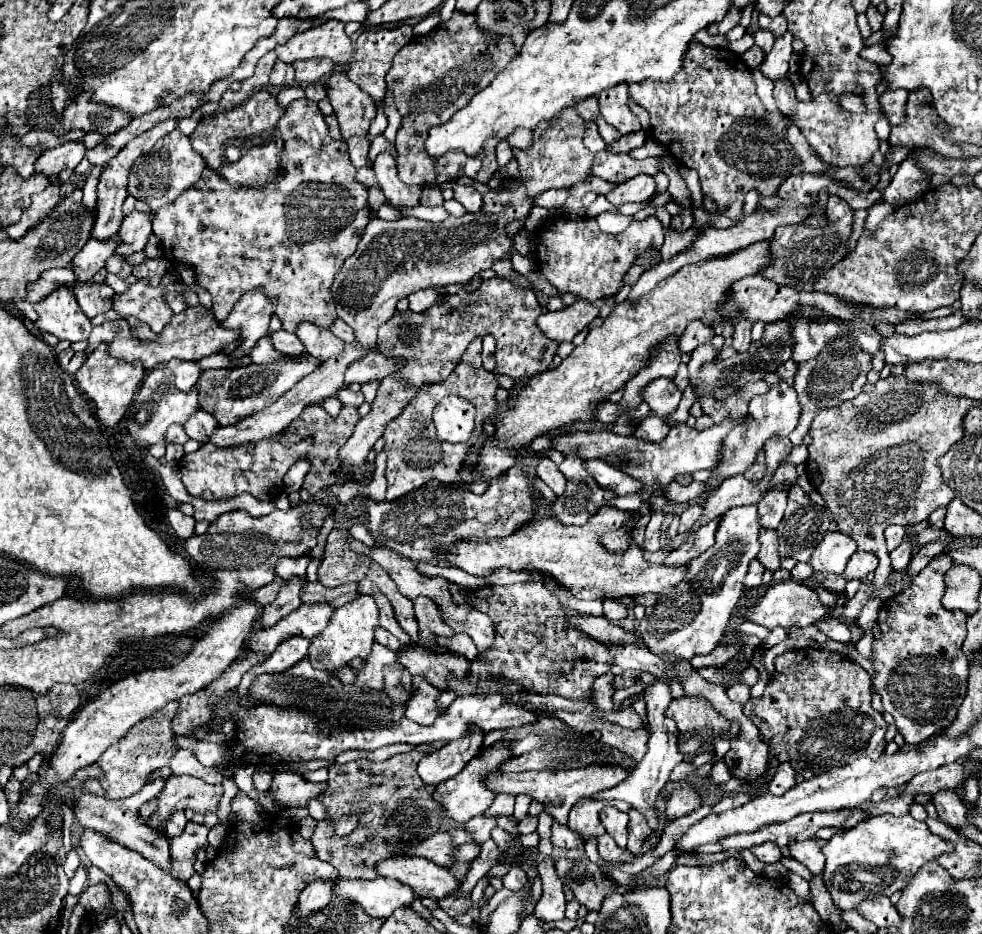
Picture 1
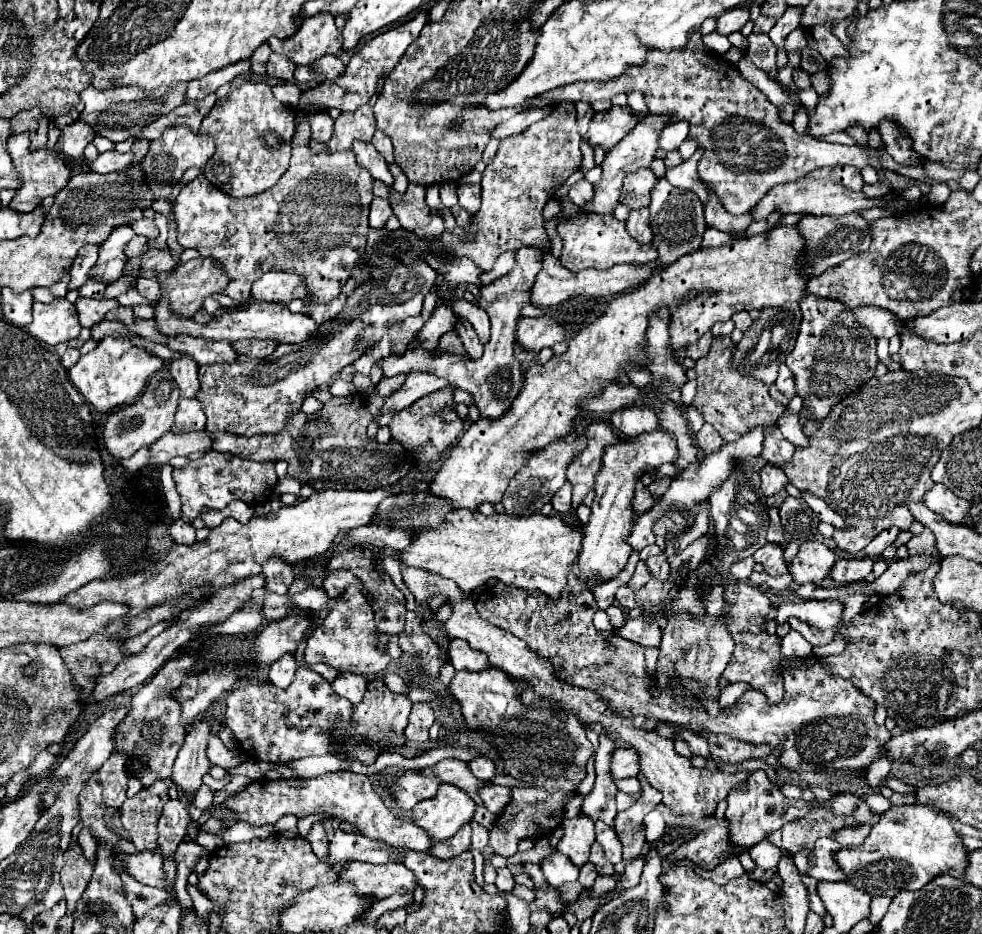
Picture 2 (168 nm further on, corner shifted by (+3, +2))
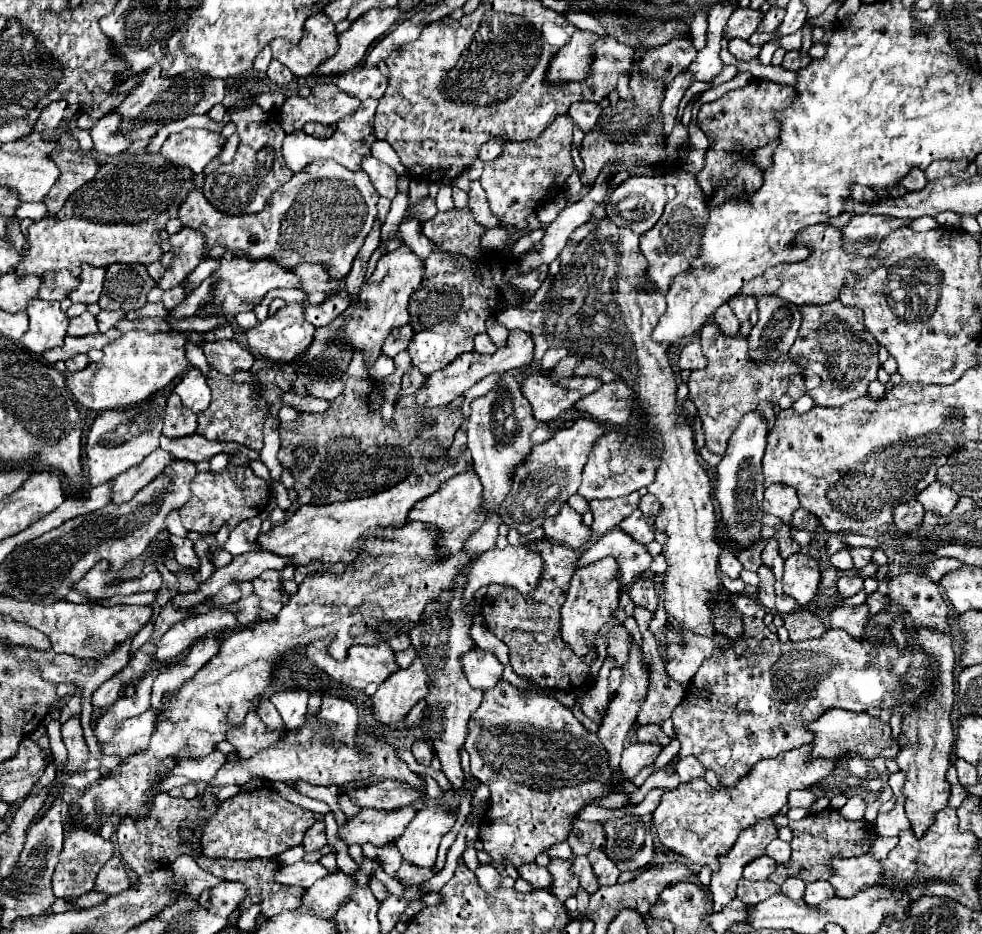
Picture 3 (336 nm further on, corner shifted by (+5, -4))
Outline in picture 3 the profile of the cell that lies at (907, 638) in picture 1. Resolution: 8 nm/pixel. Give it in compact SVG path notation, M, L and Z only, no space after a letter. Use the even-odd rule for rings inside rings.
M915 572L899 574L893 576L889 582L889 606L881 610L879 614L871 616L867 626L865 626L865 638L853 638L845 630L827 630L823 638L817 640L801 640L801 642L781 642L777 634L769 632L767 626L763 624L765 608L755 600L745 594L729 594L729 600L737 608L743 620L743 634L737 638L729 638L723 632L715 632L715 650L713 656L707 658L701 668L697 670L695 678L687 686L687 696L683 702L673 710L673 726L677 740L681 744L679 756L695 756L705 768L713 770L723 786L733 786L739 776L745 776L763 758L777 758L783 752L795 750L813 736L801 728L799 722L803 720L815 720L825 712L827 708L845 708L853 712L867 712L869 708L881 708L889 710L891 714L913 714L917 710L917 702L921 696L927 696L939 682L939 668L919 644L909 646L899 652L897 642L893 638L893 620L903 618L905 626L905 636L917 636L919 628L931 628L943 634L953 636L953 626L951 626L951 610L945 602L945 598L939 592L939 586Z

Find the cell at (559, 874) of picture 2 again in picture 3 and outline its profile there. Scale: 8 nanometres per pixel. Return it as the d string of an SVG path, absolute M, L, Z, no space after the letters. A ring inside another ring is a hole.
M533 862L533 864L525 864L525 866L517 868L517 870L519 870L521 878L525 878L527 882L531 882L535 888L549 888L551 882L553 882L549 870L537 866L535 862Z

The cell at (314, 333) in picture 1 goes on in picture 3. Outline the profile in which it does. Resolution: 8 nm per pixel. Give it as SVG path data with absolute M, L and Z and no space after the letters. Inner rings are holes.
M287 304L279 308L273 316L267 316L267 320L259 322L255 328L249 328L243 332L249 348L255 354L269 360L293 360L311 344L313 334L315 334L315 326L305 320L303 308L299 304Z

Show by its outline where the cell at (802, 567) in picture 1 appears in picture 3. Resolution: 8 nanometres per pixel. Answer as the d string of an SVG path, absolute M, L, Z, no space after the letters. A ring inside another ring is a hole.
M723 573L720 574L720 578L722 585L730 593L740 593L745 588L745 583L742 580L740 580L740 578L732 580Z

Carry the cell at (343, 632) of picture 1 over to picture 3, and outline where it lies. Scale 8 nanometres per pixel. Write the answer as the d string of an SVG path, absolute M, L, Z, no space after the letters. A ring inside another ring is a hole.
M311 642L311 644L305 646L305 658L311 664L315 664L319 670L327 672L335 682L341 682L349 688L359 688L359 690L363 690L371 682L381 684L383 680L387 680L393 674L393 670L399 668L395 664L395 656L393 656L393 652L387 644L381 644L380 646L353 645L347 652L347 658L343 662L337 662L329 656L327 650L317 650L317 642Z

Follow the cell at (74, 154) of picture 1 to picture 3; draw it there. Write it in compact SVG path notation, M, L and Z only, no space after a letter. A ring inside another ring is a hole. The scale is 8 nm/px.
M115 112L103 116L89 132L91 132L91 138L93 138L93 146L95 146L95 152L103 158L115 158L119 156L121 152L127 150L129 146L129 140L125 140L123 136L117 134L117 124L119 124L121 116L117 116Z

